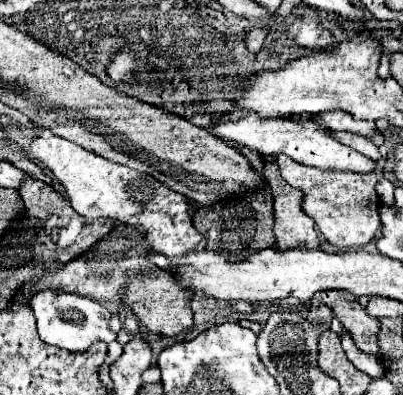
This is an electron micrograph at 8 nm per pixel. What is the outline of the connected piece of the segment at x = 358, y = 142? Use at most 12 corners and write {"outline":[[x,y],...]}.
{"outline":[[333,131],[351,149],[383,163],[377,145],[361,135]]}

